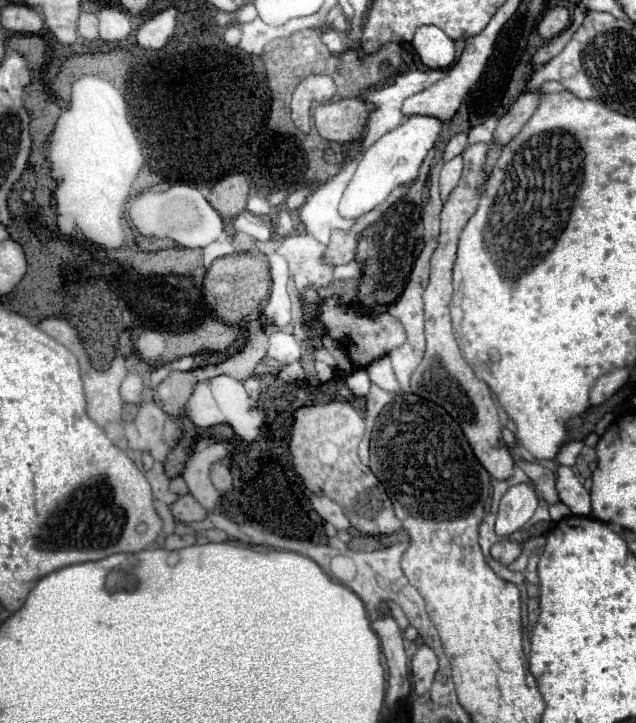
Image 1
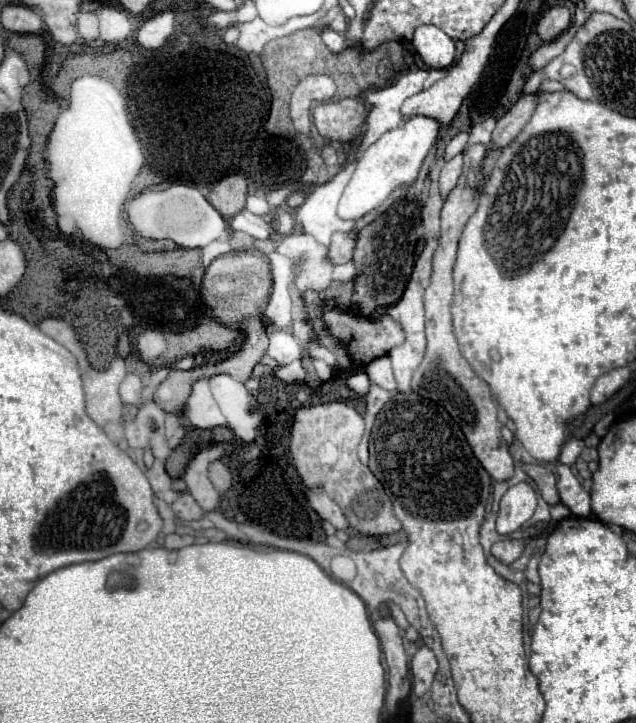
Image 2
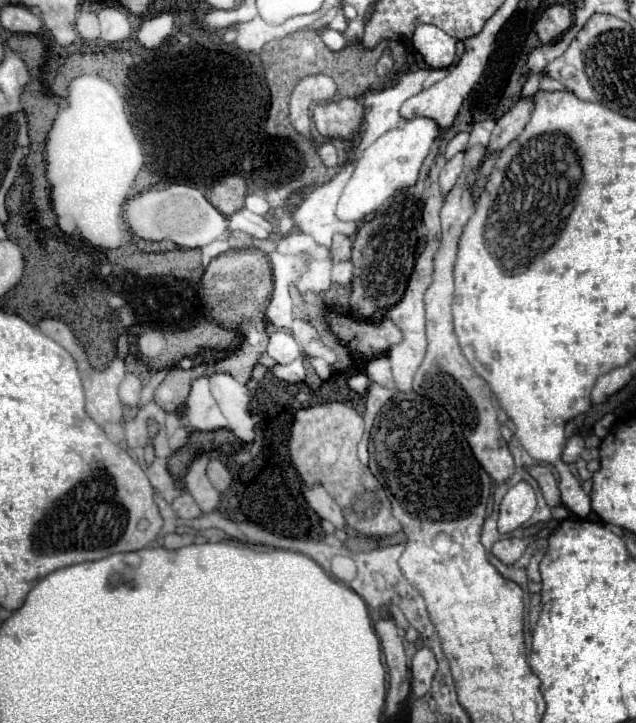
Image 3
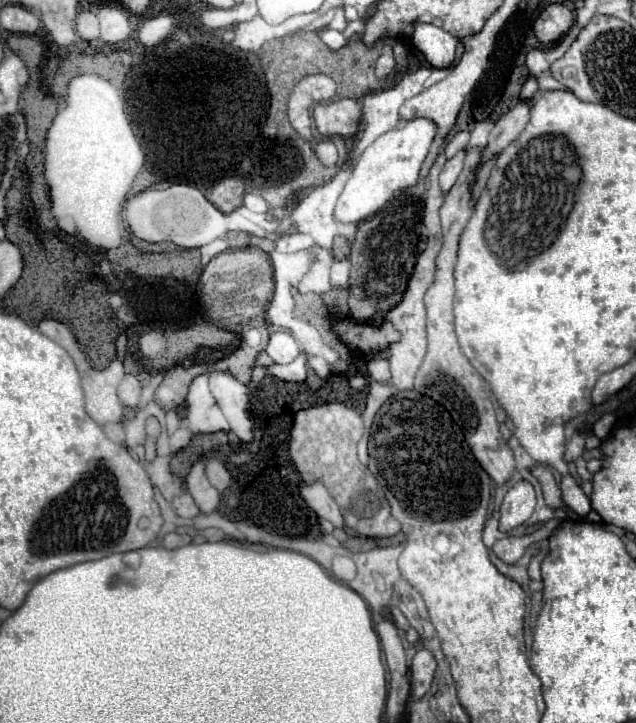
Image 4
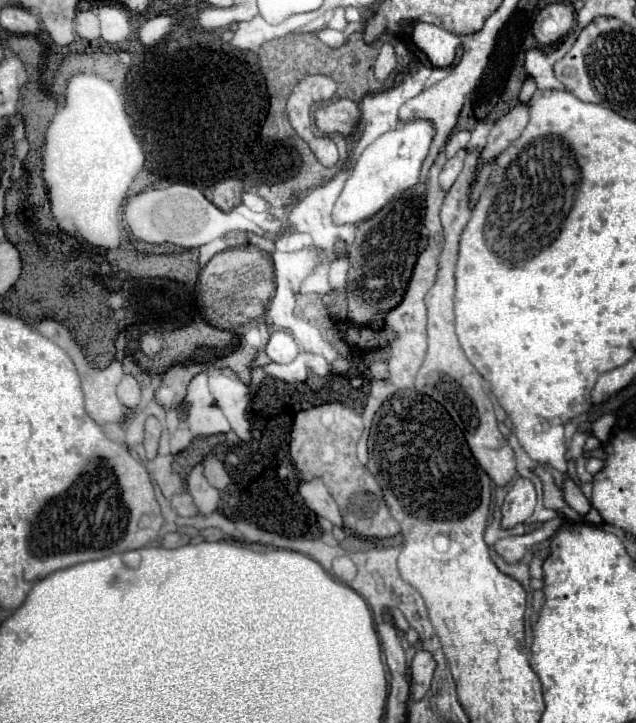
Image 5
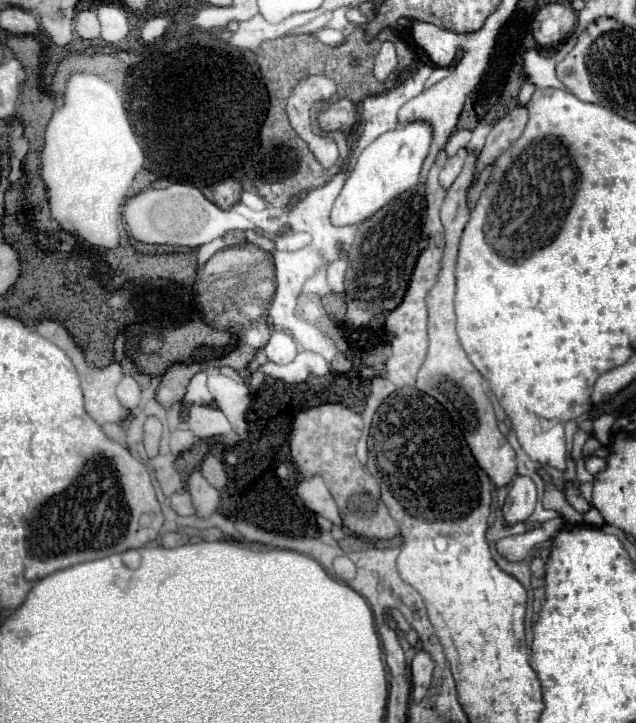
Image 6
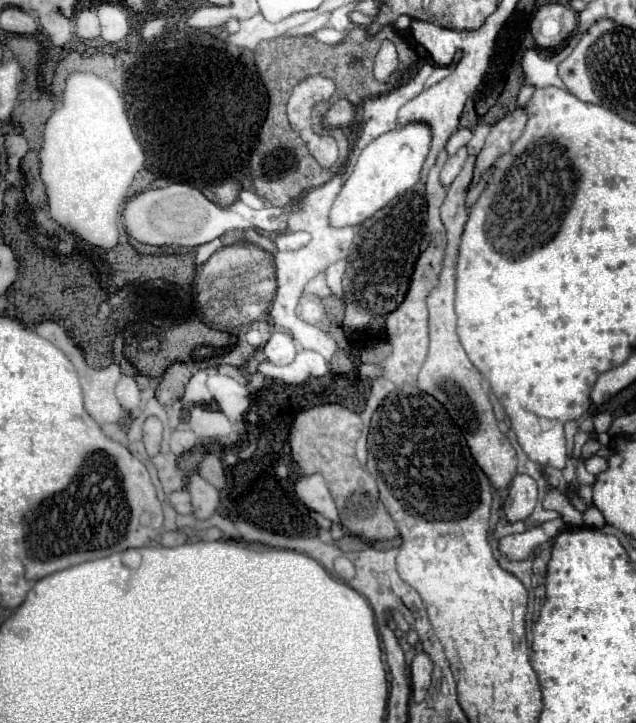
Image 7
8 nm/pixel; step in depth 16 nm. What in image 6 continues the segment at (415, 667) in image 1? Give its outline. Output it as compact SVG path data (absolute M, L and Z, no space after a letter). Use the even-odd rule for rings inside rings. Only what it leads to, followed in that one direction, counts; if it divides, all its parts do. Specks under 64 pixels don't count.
M418 652L412 660L410 670L412 670L412 700L420 702L430 688L432 670L434 670L434 662L428 656L428 652Z

